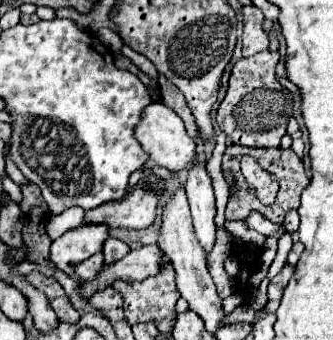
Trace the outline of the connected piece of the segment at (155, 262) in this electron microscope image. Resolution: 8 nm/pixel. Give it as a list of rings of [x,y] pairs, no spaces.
[[[155,244],[131,250],[125,258],[121,258],[109,266],[103,264],[103,270],[97,274],[97,278],[83,280],[81,296],[85,300],[89,300],[91,294],[95,294],[97,290],[105,290],[115,280],[141,282],[149,276],[155,276],[161,270],[161,256],[163,256],[163,252]]]

